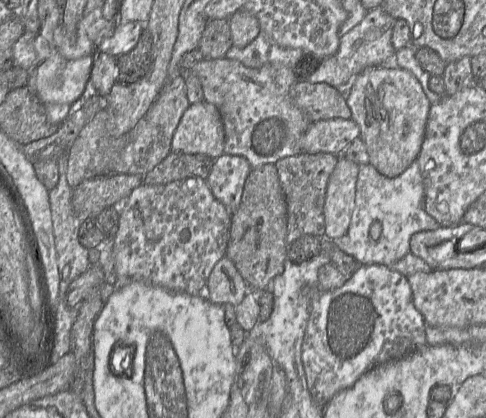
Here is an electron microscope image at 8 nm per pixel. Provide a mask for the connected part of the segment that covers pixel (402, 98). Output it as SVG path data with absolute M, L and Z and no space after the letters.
M393 63L367 68L353 78L346 103L359 126L369 163L385 177L401 175L420 153L431 107L419 81Z

